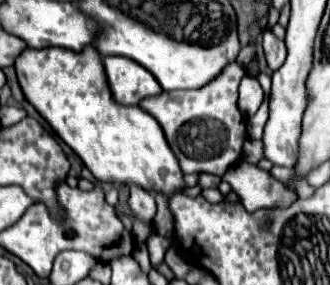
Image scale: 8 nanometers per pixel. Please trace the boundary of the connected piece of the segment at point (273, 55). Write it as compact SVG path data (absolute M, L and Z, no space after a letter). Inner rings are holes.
M269 30L263 34L263 52L265 52L265 60L267 60L267 66L271 70L277 70L281 68L281 64L285 62L285 54L287 54L287 48L285 48L285 42L283 40L277 40Z

